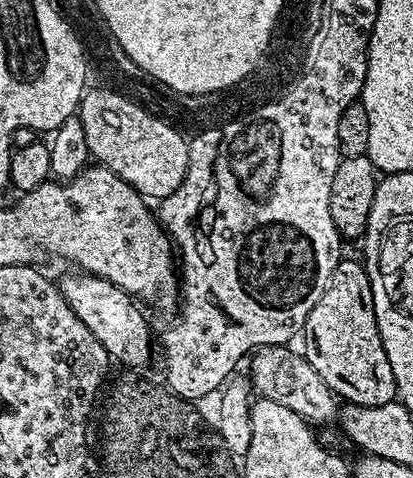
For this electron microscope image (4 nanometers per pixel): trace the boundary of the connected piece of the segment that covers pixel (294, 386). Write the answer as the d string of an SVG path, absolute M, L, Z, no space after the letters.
M262 345L248 358L248 361L248 380L260 396L287 407L287 411L295 411L295 415L310 423L329 421L332 417L334 420L338 416L337 394L331 387L327 387L327 383L323 383L323 375L319 375L319 371L315 371L315 367L311 367L309 360L298 350L296 353L293 347Z

